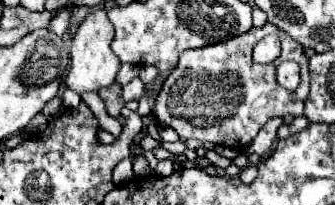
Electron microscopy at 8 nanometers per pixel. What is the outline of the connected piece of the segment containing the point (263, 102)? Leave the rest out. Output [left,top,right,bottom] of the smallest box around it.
[152,25,310,149]

